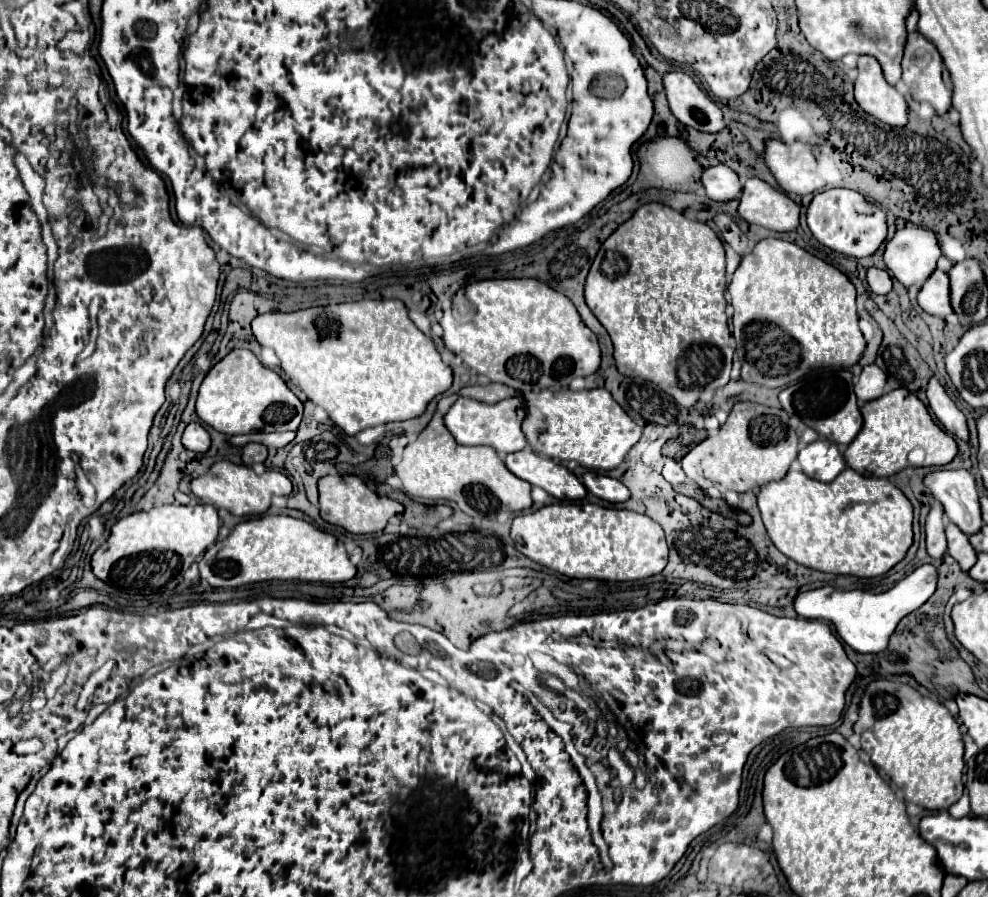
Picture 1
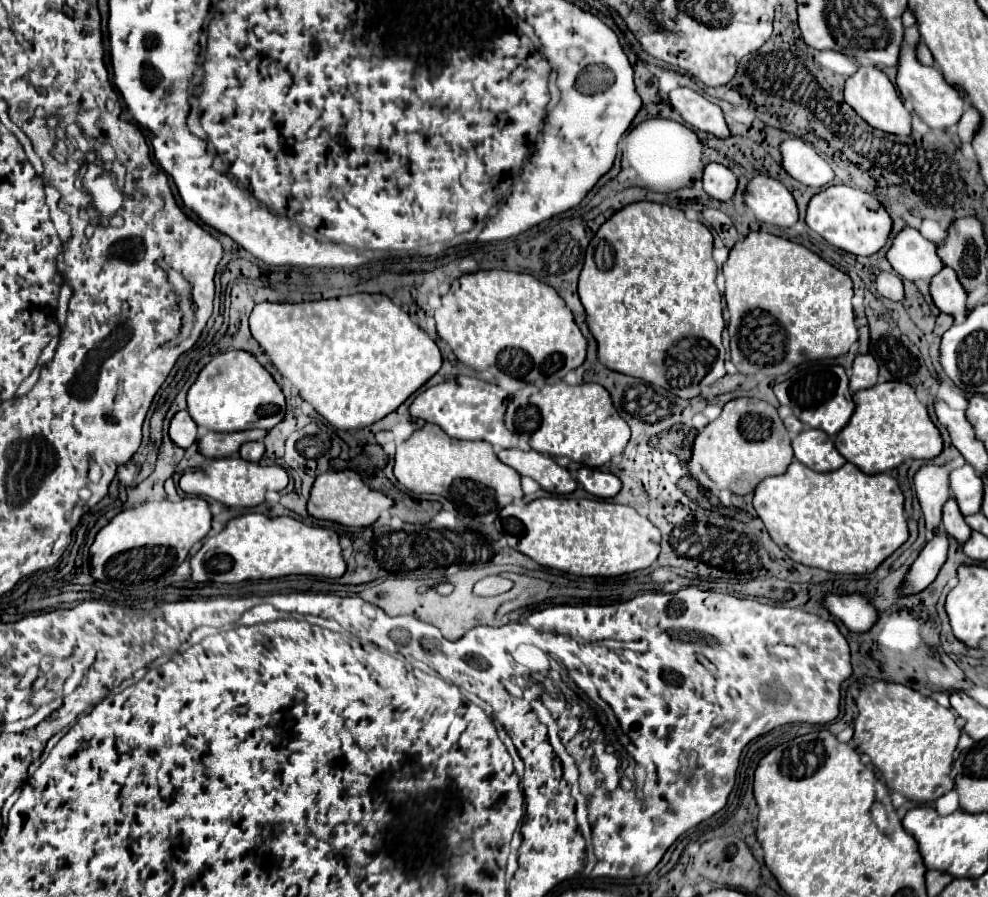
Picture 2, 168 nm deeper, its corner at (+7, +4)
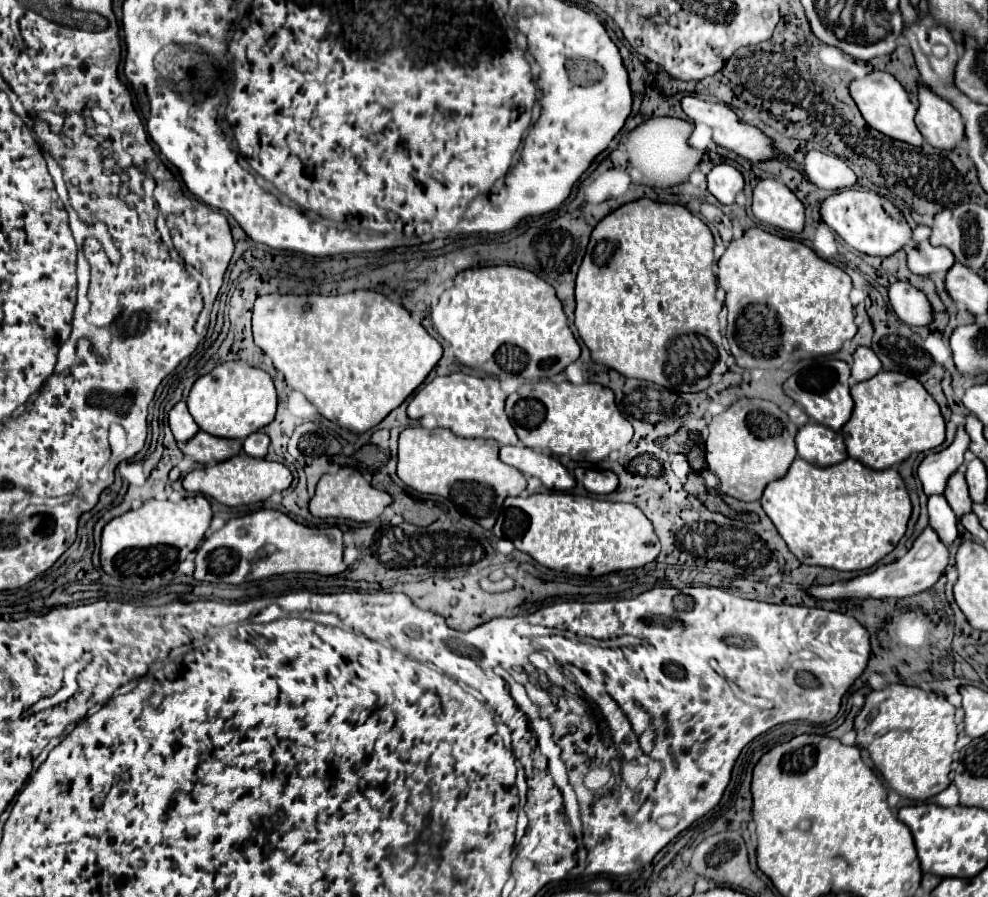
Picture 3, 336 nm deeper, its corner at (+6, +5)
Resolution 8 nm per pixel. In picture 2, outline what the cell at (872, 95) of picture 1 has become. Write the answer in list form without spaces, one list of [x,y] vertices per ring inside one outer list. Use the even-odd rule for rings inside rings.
[[[863,64],[847,82],[845,82],[845,102],[873,128],[891,132],[891,134],[909,134],[911,132],[911,114],[903,106],[903,100],[891,80],[871,64]]]

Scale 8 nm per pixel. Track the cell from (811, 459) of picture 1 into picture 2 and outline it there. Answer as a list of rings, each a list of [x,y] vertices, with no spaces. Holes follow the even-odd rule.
[[[803,430],[793,440],[793,452],[795,460],[815,472],[833,472],[845,464],[845,458],[823,430]]]

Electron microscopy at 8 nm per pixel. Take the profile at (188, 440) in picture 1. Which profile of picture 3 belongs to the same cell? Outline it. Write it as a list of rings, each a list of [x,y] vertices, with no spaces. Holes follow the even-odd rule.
[[[186,401],[176,403],[172,407],[168,419],[170,419],[170,429],[172,429],[172,433],[174,433],[174,437],[176,437],[178,443],[186,443],[188,439],[192,439],[200,431],[198,425],[196,425],[196,421],[192,419],[188,407],[186,407]]]

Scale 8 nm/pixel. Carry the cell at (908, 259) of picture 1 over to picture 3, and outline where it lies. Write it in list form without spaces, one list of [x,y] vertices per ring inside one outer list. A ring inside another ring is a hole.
[[[922,241],[916,249],[908,251],[908,267],[916,275],[938,275],[946,273],[956,263],[954,255],[946,247],[934,247]]]

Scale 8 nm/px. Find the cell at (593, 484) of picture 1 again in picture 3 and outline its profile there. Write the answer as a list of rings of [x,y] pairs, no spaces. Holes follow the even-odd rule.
[[[588,469],[584,473],[584,487],[588,493],[612,493],[618,487],[618,477],[612,471],[602,469]]]

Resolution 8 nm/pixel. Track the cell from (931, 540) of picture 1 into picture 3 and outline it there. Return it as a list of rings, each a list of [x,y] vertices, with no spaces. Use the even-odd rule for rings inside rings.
[[[958,425],[952,445],[948,445],[942,451],[928,453],[924,457],[924,461],[918,467],[918,477],[922,481],[926,495],[944,493],[948,477],[962,467],[964,451],[968,449],[968,445],[970,445],[970,437],[968,437],[966,429],[962,429],[962,425]]]

